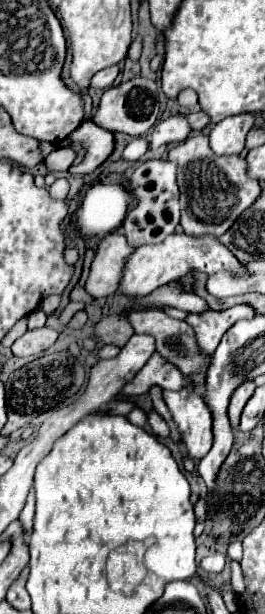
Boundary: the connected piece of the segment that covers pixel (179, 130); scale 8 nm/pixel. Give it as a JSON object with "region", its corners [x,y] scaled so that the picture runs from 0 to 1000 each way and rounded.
{"region":[[[653,187],[615,197],[600,197],[562,220],[562,243],[600,243],[623,233],[660,233],[660,230],[698,230],[713,223],[713,200],[698,187]]]}

